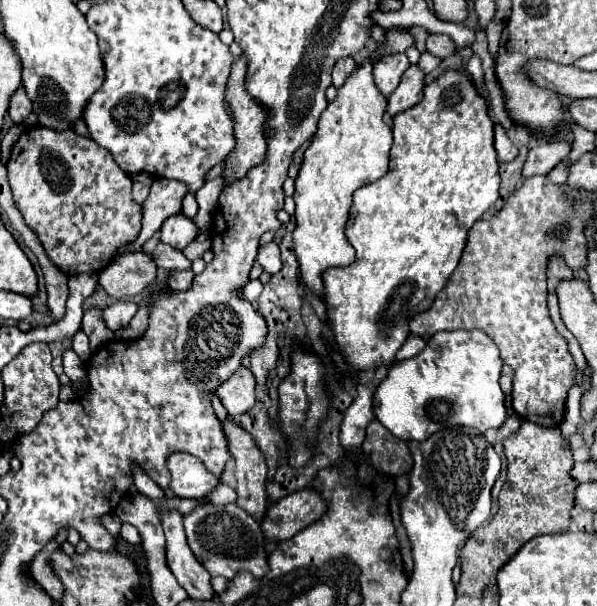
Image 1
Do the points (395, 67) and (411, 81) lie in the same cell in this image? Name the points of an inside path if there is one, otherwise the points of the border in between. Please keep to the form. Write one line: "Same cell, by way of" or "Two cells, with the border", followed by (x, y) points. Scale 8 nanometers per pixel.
Two cells, with the border (388, 99), (389, 95), (392, 95), (393, 91), (398, 87), (404, 72), (411, 65)

